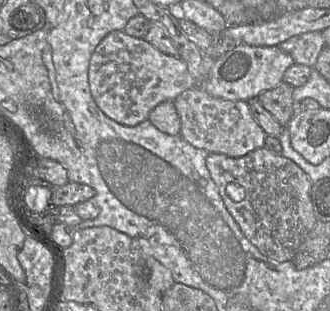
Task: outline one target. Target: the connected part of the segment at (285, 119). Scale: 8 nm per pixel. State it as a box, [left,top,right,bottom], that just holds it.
[257,81,294,128]

